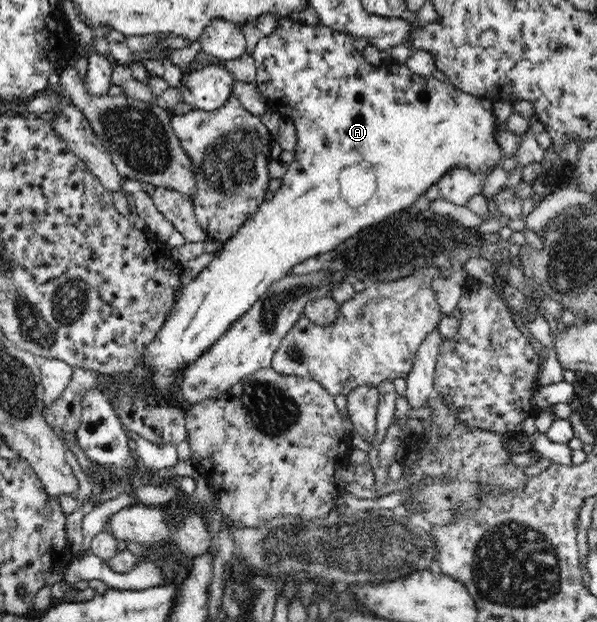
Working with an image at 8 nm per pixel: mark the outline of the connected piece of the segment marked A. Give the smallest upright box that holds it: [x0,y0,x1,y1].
[141,18,503,400]

